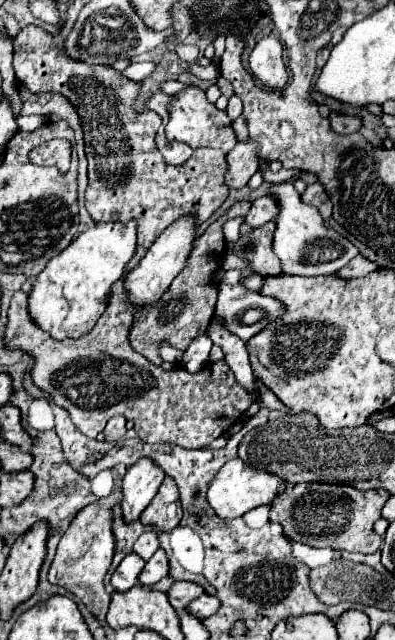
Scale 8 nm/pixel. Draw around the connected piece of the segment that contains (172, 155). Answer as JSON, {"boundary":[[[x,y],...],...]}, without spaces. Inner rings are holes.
{"boundary":[[[162,122],[162,126],[156,132],[156,148],[160,150],[160,154],[164,156],[164,160],[168,164],[184,164],[192,156],[192,152],[194,152],[186,144],[166,140],[166,136],[164,136],[164,122]]]}

